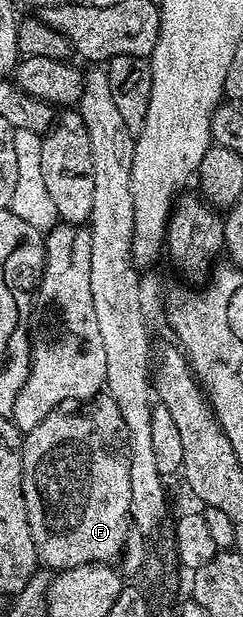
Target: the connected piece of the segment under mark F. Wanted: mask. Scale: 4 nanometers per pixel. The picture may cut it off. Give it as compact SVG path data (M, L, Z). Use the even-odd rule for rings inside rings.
M95 396L82 406L79 410L70 410L67 414L55 412L48 415L36 428L25 431L22 439L22 495L24 504L28 512L28 528L34 541L34 546L38 550L38 561L43 567L54 572L61 572L68 568L76 568L84 564L93 562L113 563L114 557L126 546L126 541L130 538L132 531L132 519L130 516L130 501L132 492L130 491L130 481L128 468L130 467L130 433L126 431L124 416L120 416L120 408L109 396Z

